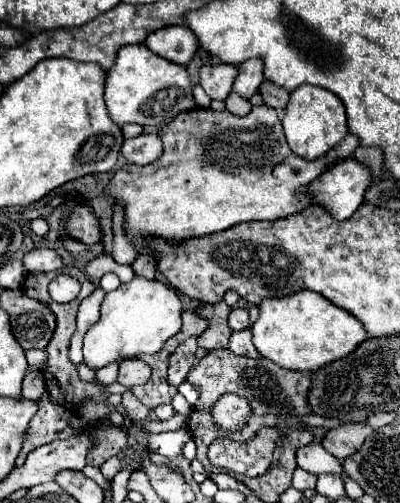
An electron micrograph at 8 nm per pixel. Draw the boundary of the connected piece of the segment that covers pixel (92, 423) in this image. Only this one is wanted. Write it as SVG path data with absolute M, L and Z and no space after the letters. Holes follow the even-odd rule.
M64 265L60 271L50 271L50 273L30 273L26 277L26 281L24 281L24 293L28 297L36 297L38 301L46 301L52 307L52 311L56 313L56 333L54 333L52 341L46 347L46 365L42 369L44 393L36 399L38 413L36 413L36 417L30 423L28 439L24 441L24 447L22 447L22 451L20 451L18 459L16 459L18 465L24 463L24 457L32 449L36 449L36 447L40 447L44 443L52 443L56 439L78 437L82 433L86 433L94 441L94 447L86 455L86 463L94 465L94 467L100 467L112 455L120 455L124 451L126 443L128 443L126 433L108 419L108 415L114 411L114 407L110 407L106 403L110 393L104 389L104 385L98 379L94 379L94 381L80 381L78 379L78 365L68 357L70 339L72 339L72 335L76 331L78 305L80 305L80 301L84 297L92 295L94 291L96 291L96 285L90 281L90 277L84 271L80 271L78 267L70 267L70 265ZM60 273L70 273L72 277L76 277L82 283L80 295L72 303L66 303L66 305L60 305L60 303L52 301L50 293L48 293L48 283L52 281L52 277L58 277Z

